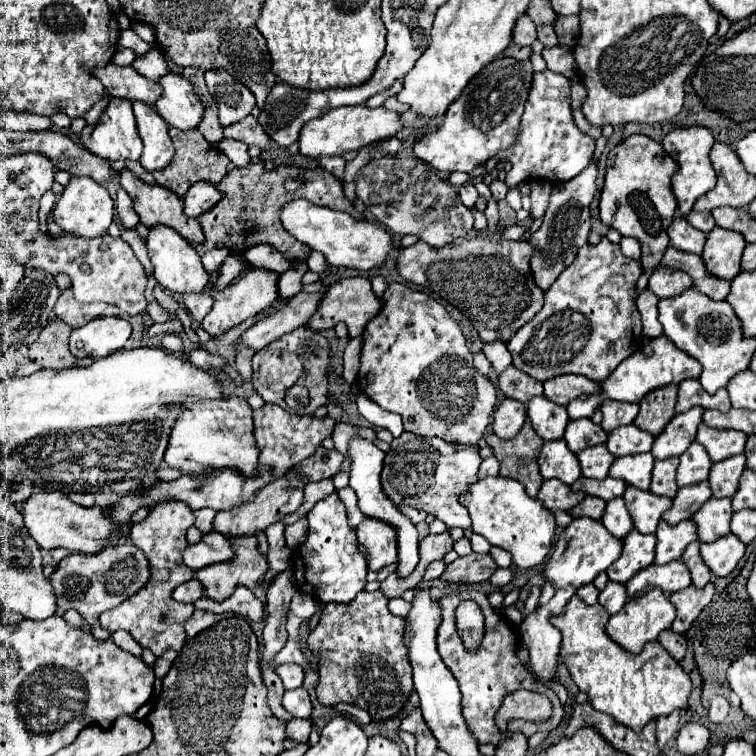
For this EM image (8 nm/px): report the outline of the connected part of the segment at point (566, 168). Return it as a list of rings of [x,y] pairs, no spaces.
[[[549,69],[533,73],[533,83],[527,95],[527,103],[521,115],[521,127],[515,145],[501,151],[499,157],[507,163],[505,183],[515,187],[523,181],[547,179],[551,183],[563,183],[579,175],[593,157],[595,139],[581,133],[571,115],[571,97],[569,97],[569,79],[553,73]]]

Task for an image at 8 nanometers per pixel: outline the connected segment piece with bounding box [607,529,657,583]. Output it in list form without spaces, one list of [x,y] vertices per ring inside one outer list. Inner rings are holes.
[[[635,529],[623,537],[621,557],[607,569],[609,581],[627,583],[637,571],[651,565],[655,559],[655,535],[643,535]]]

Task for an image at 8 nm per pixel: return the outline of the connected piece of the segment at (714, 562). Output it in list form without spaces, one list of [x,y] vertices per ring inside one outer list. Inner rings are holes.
[[[725,535],[713,543],[701,545],[701,559],[717,577],[727,577],[745,555],[745,545],[735,535]]]

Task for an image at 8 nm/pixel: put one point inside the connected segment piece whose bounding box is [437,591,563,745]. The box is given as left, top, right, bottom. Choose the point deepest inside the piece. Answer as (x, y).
(494, 670)

